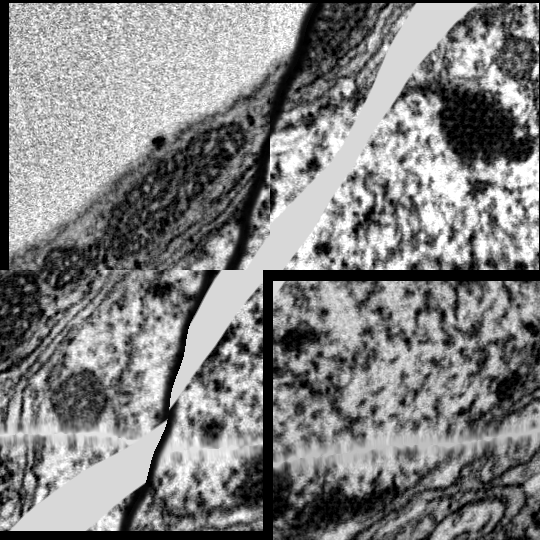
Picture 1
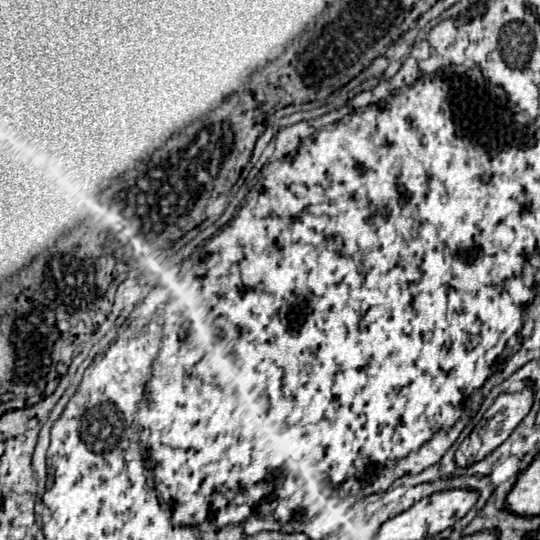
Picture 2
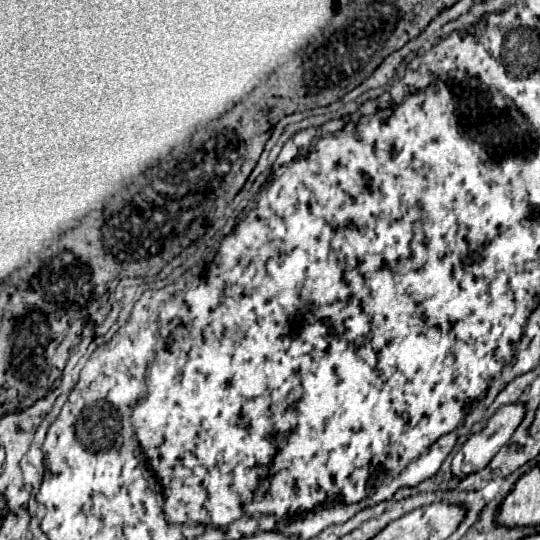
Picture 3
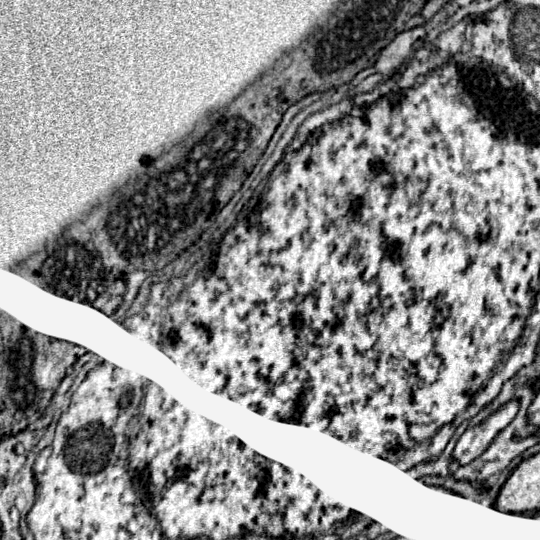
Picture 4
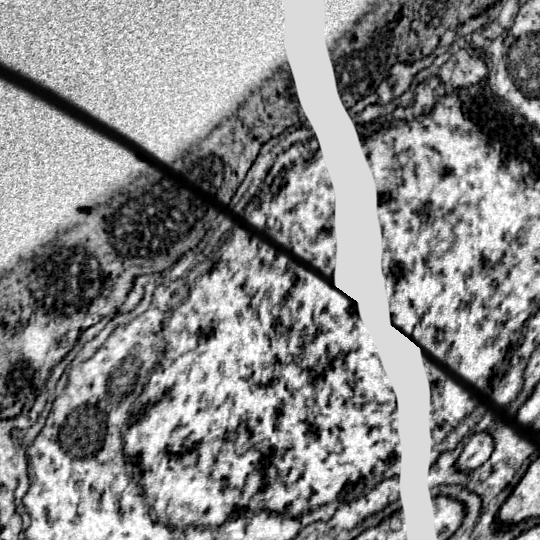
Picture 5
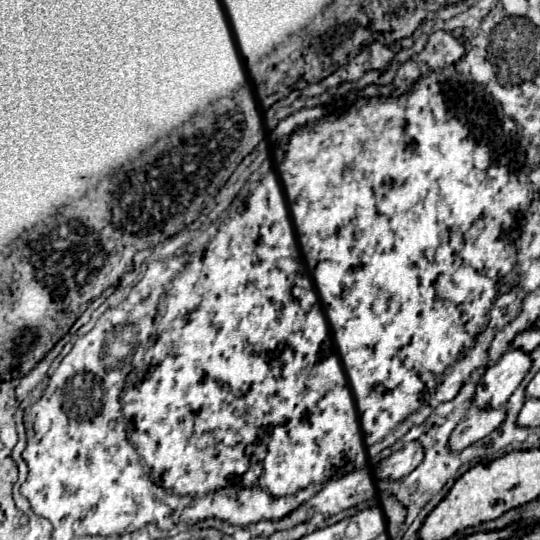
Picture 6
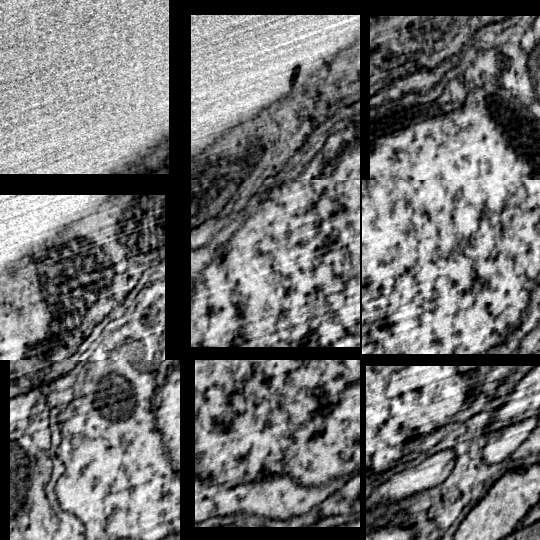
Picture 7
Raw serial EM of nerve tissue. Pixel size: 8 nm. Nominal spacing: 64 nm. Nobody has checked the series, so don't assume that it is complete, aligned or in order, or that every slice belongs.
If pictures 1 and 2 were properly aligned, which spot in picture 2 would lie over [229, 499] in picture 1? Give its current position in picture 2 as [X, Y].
[237, 511]

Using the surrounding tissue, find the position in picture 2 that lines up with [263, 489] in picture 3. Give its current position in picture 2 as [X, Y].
[268, 494]

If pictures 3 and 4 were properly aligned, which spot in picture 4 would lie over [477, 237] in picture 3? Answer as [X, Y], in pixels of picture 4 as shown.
[488, 212]

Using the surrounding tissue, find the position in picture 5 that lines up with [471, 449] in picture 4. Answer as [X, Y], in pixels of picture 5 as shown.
[488, 446]

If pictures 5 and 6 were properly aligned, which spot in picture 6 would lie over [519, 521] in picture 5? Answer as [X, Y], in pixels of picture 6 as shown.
[455, 525]

